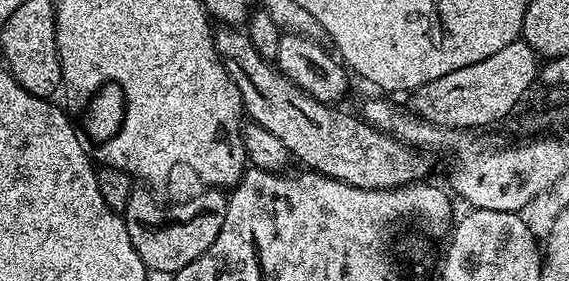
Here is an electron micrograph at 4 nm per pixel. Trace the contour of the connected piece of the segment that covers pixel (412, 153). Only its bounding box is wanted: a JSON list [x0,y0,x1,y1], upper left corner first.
[214,25,431,189]

